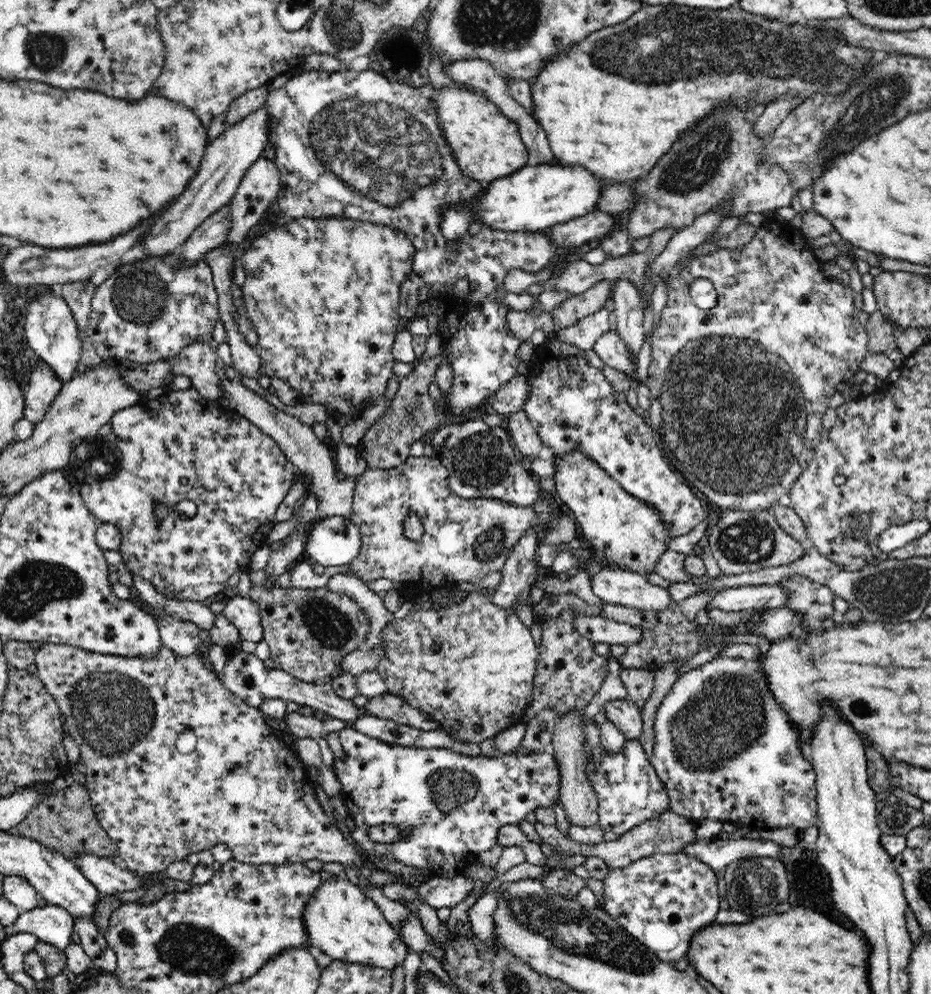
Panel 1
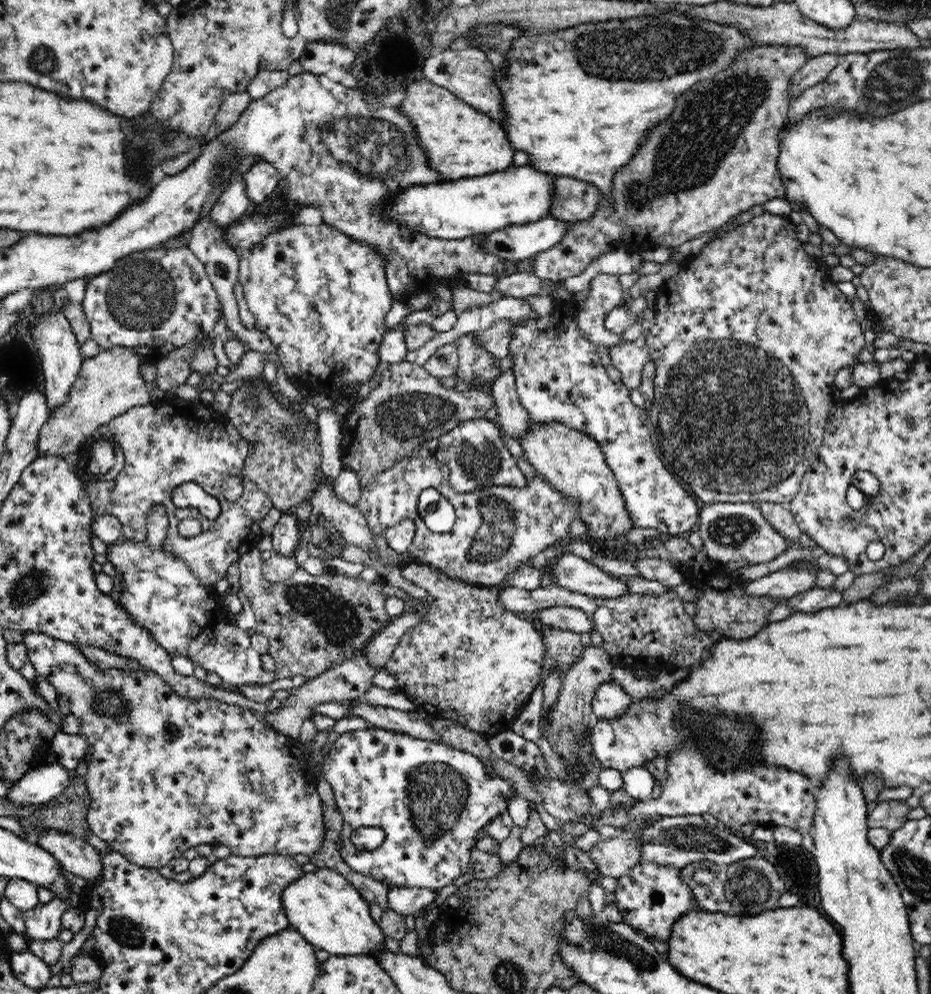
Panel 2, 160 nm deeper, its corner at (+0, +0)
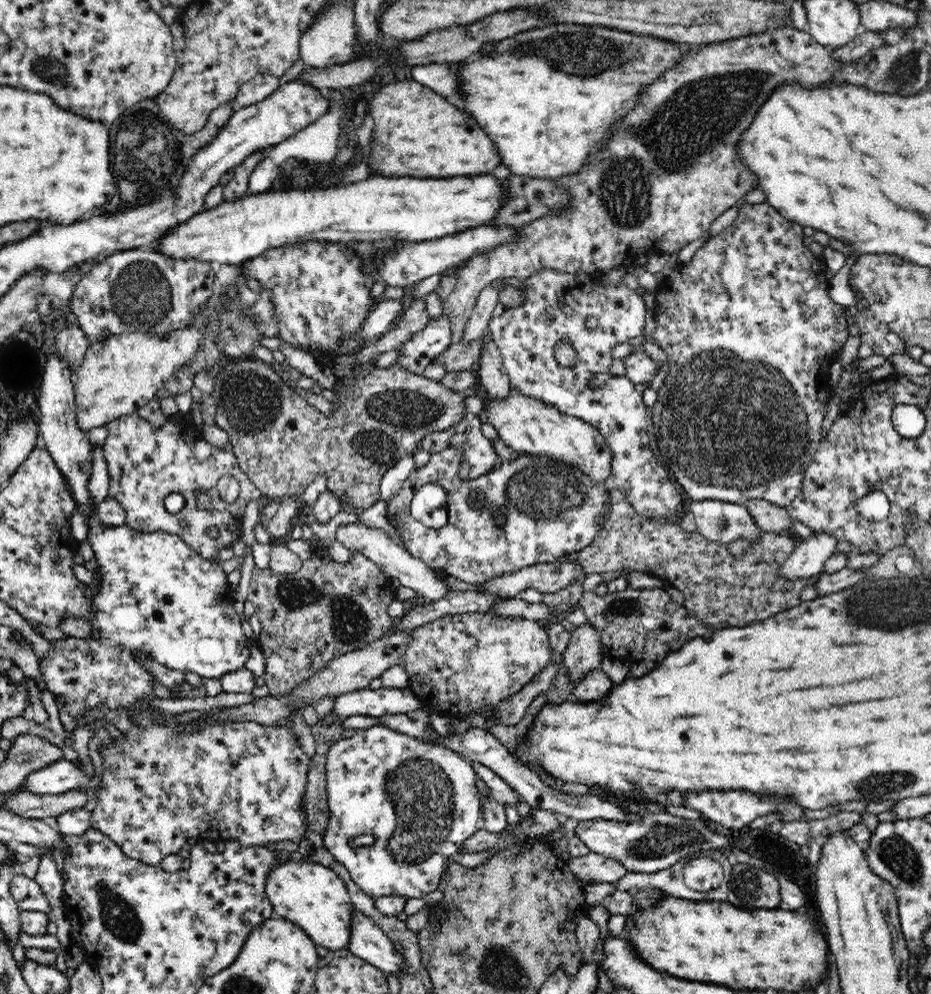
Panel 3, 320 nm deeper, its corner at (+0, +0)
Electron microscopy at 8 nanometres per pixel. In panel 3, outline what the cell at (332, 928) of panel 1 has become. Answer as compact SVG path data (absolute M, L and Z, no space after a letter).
M291 859L270 872L266 891L274 908L274 916L297 924L316 946L324 946L330 951L340 951L350 946L356 908L347 885L332 869L304 859L300 862Z

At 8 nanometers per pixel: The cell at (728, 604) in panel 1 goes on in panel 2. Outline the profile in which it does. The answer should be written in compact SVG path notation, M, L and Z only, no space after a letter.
M784 567L768 576L749 581L746 593L778 597L785 601L795 594L804 592L816 584L817 574L808 567Z

